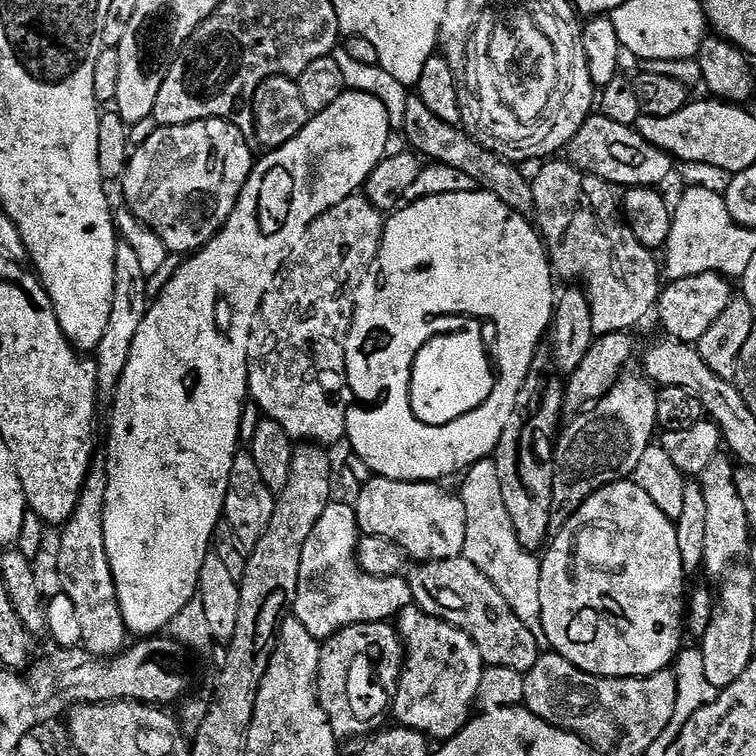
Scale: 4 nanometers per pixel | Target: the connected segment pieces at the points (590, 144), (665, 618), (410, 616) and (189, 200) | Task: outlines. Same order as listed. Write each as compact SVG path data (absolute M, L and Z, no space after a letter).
M602 114L589 116L578 134L574 134L566 149L566 159L578 170L605 180L610 186L624 184L625 189L660 186L658 184L671 174L674 167L672 157L650 146L650 142L646 142L646 138L642 138L642 134L638 134L635 127L610 122L610 118Z
M631 479L619 480L617 484L598 490L578 511L551 537L546 551L540 560L540 593L542 594L542 630L550 638L550 649L566 658L583 672L595 676L649 676L663 672L675 661L681 651L680 635L686 632L686 592L684 596L686 573L682 566L682 553L678 551L676 525Z
M415 606L405 607L400 613L398 631L404 653L400 679L390 704L395 723L401 728L413 728L436 742L458 735L473 715L478 682L482 682L486 667L478 646L474 646L470 634L426 615Z
M213 118L211 120L195 120L194 122L190 122L189 124L170 124L167 126L159 126L156 128L148 138L141 144L135 145L134 151L129 155L128 158L128 168L125 170L123 177L122 177L122 185L124 184L124 200L123 202L126 205L126 208L133 213L143 223L146 227L149 228L149 230L153 231L154 234L158 236L162 240L162 242L166 245L168 248L169 253L172 254L181 254L180 252L184 252L183 254L195 254L200 251L201 248L204 247L205 244L208 244L212 239L215 238L216 235L219 234L221 228L223 228L224 223L228 221L230 218L230 214L236 209L236 203L238 202L238 198L242 194L242 190L246 186L246 182L248 181L248 175L252 173L252 165L254 163L254 155L252 156L252 148L253 145L250 143L248 145L248 140L246 137L243 136L242 133L239 132L238 129L235 128L234 125L232 125L233 121L228 118Z

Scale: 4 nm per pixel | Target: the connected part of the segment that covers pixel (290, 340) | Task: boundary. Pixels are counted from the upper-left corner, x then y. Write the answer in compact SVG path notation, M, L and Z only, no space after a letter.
M363 194L346 198L326 210L302 234L302 242L292 248L262 302L248 347L248 395L251 403L256 403L267 419L278 422L293 442L329 446L345 439L346 414L350 407L346 342L352 328L352 314L356 311L356 287L364 281L368 267L378 254L385 219L385 213L378 211Z

